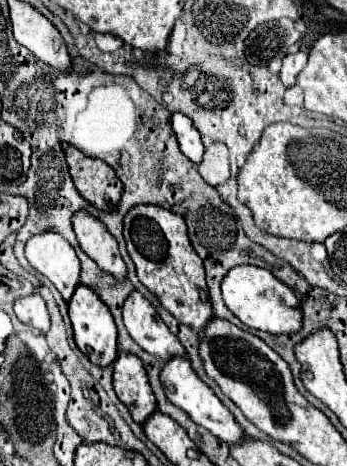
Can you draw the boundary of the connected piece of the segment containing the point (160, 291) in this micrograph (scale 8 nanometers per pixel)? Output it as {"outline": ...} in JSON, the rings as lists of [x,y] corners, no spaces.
{"outline":[[[138,205],[124,219],[124,239],[136,265],[138,279],[158,297],[160,305],[174,315],[178,323],[188,325],[196,333],[206,329],[214,319],[214,311],[208,297],[204,263],[188,241],[184,219],[156,205]]]}

